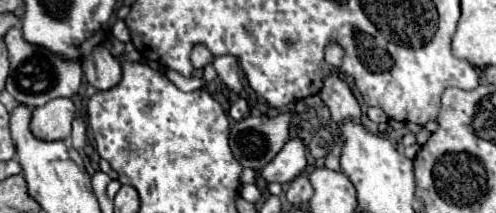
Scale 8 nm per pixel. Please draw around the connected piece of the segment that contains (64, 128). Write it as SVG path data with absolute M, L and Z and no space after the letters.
M53 99L31 111L31 133L41 141L59 141L71 135L75 105L71 99Z

